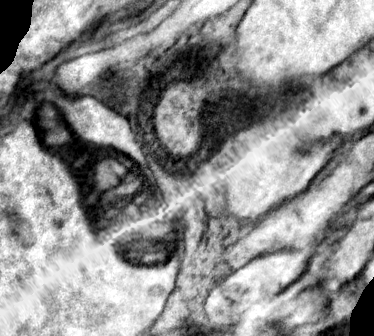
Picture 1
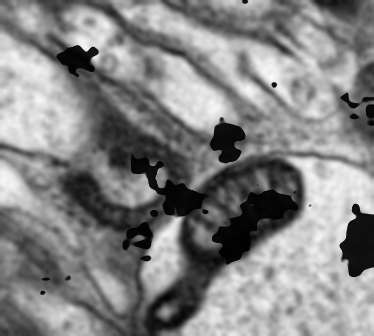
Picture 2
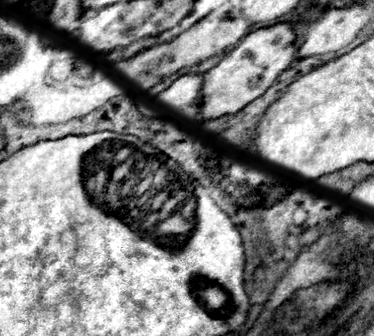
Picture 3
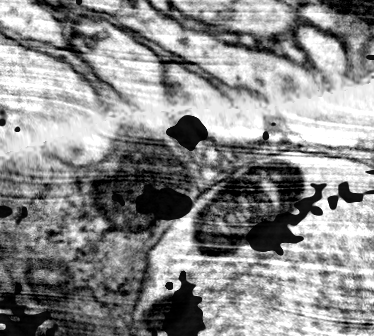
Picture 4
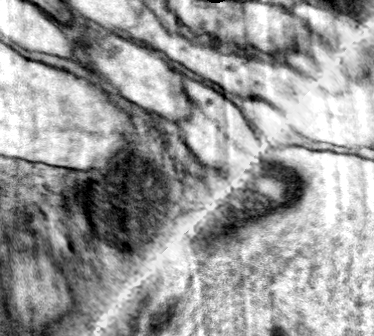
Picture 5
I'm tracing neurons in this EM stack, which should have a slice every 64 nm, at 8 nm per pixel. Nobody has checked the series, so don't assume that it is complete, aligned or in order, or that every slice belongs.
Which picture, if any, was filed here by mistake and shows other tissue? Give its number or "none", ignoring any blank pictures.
none

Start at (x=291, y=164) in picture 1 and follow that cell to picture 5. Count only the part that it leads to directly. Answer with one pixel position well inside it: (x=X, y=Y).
(x=218, y=133)

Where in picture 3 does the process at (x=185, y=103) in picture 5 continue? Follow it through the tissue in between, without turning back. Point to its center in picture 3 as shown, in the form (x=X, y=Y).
(x=245, y=75)

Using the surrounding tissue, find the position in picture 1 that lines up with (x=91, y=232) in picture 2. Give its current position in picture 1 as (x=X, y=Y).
(x=144, y=63)

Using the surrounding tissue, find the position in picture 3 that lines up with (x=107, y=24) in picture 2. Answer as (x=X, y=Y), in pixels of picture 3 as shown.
(x=257, y=40)

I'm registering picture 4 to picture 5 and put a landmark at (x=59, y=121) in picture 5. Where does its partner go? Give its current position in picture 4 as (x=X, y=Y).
(x=54, y=105)

